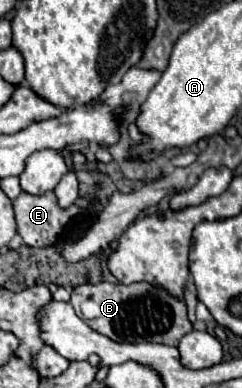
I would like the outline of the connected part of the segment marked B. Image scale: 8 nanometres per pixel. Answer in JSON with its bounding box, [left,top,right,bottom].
[70,283,192,347]

